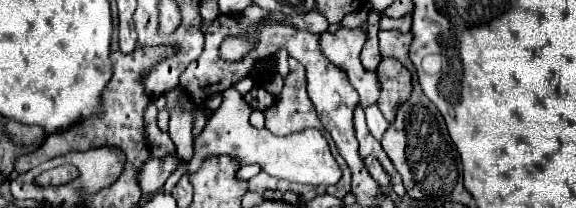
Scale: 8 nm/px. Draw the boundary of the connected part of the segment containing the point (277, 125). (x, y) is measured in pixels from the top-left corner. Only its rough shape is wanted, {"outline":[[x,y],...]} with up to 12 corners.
{"outline":[[288,57],[279,101],[263,111],[265,127],[282,137],[315,127],[305,69]]}

